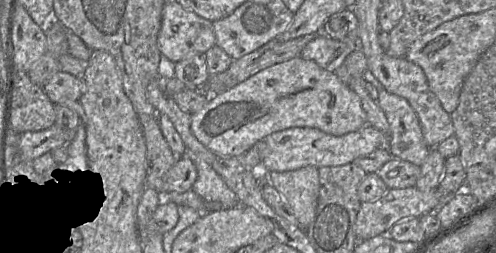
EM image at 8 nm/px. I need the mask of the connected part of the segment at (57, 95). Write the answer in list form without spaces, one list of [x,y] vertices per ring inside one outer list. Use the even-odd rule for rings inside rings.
[[[59,71],[43,86],[43,90],[54,104],[65,105],[73,109],[84,120],[84,111],[81,104],[83,94],[83,80],[72,74]]]

